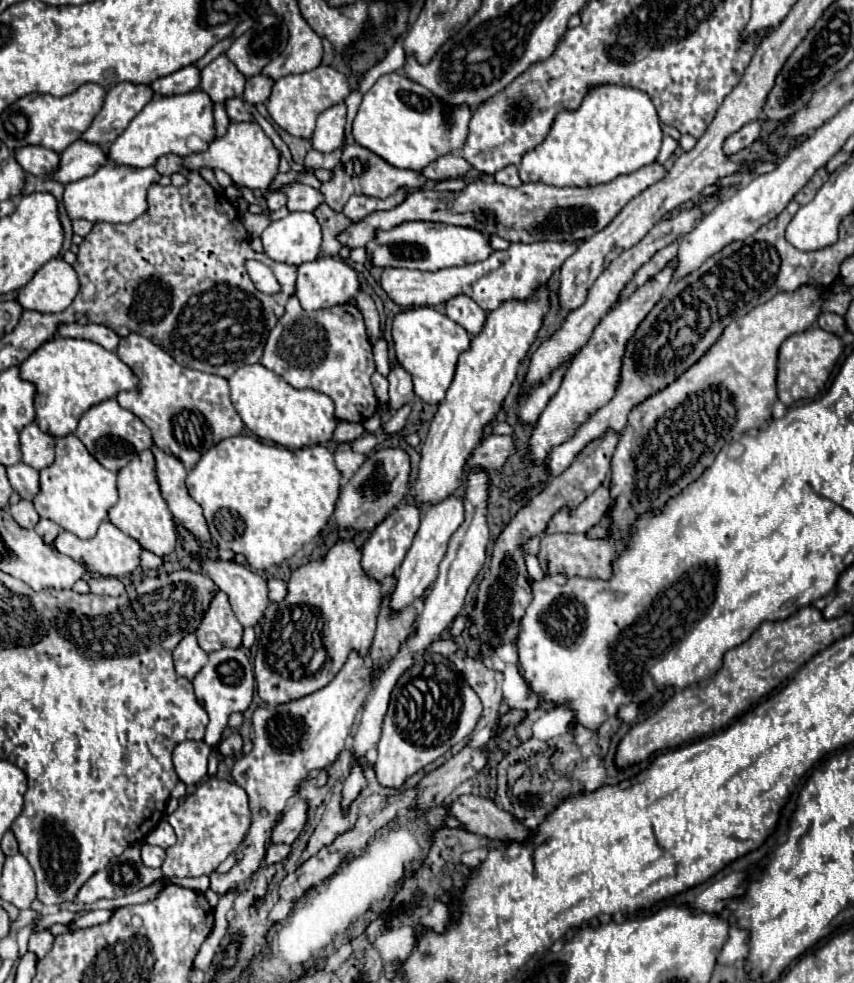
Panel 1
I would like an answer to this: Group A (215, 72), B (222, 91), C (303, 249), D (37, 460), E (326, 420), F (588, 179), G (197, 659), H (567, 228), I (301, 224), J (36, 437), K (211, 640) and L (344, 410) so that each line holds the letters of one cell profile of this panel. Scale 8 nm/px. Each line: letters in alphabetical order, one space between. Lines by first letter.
A B
C I
D J
E
F
G
H
K
L

